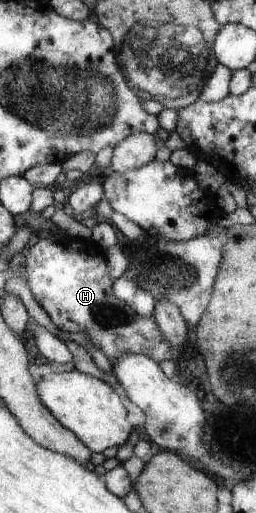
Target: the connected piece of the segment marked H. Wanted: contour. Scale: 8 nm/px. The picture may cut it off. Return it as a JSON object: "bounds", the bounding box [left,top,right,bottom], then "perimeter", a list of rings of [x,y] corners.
{"bounds":[24,235,174,363],"perimeter":[[[40,235],[26,249],[26,258],[24,279],[59,330],[85,333],[111,363],[117,363],[127,353],[143,354],[158,363],[173,361],[174,350],[155,317],[141,317],[115,297],[115,281],[109,275],[106,252],[95,241],[73,236],[58,242]]]}

